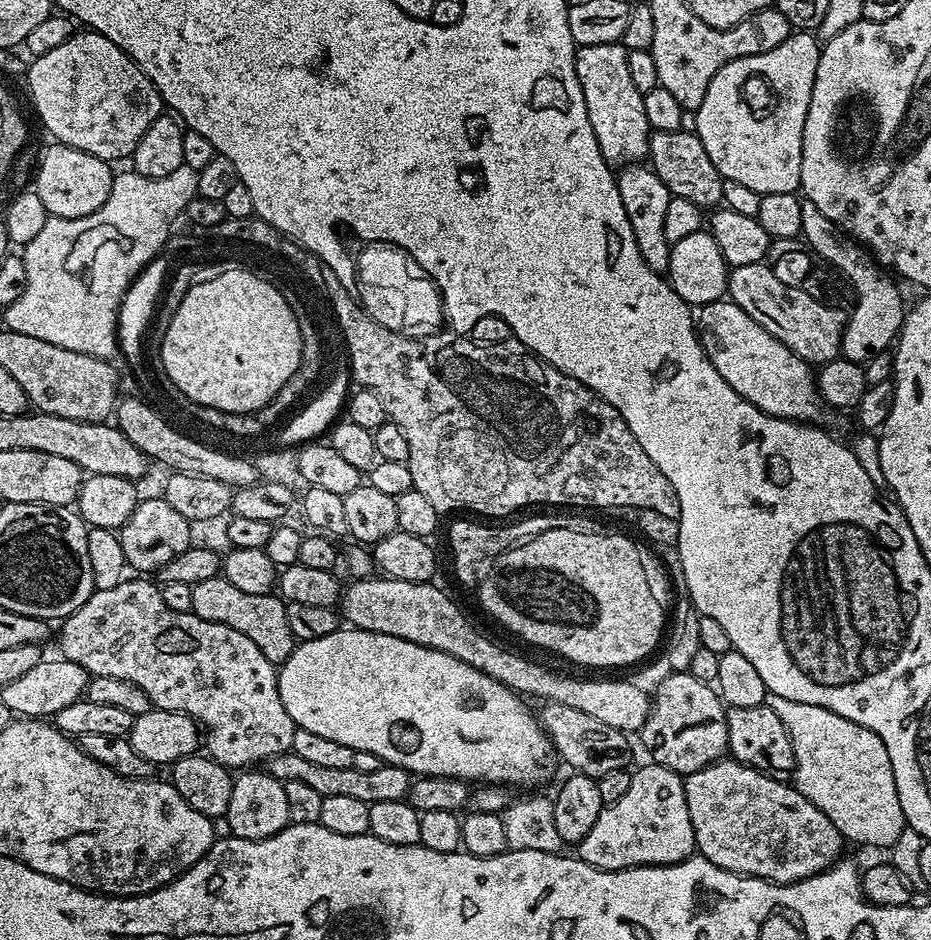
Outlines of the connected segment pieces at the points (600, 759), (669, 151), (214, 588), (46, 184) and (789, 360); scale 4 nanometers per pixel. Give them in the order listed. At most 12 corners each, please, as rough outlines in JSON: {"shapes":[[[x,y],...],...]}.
{"shapes":[[[545,703],[540,727],[573,773],[597,781],[629,767],[629,737]],[[695,131],[652,132],[647,159],[673,196],[705,210],[725,179]],[[223,575],[192,585],[193,614],[246,634],[271,664],[298,643],[276,594]],[[49,143],[34,191],[49,217],[94,214],[110,198],[114,168]],[[731,298],[699,309],[706,358],[746,402],[819,421],[813,365]]]}

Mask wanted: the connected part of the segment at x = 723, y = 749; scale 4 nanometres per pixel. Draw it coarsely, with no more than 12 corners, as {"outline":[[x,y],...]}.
{"outline":[[665,675],[638,739],[687,778],[728,752],[726,705]]}

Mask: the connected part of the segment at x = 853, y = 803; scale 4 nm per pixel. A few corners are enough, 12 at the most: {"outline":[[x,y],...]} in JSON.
{"outline":[[773,695],[794,787],[845,841],[891,849],[906,825],[874,730]]}

